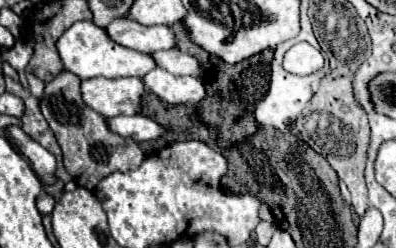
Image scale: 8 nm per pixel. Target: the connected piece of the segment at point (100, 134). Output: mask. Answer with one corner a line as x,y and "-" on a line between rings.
61,72
53,82
47,82
45,94
41,98
41,112
57,136
57,142
63,150
63,162
67,172
75,178
79,186
93,190
99,184
99,180
109,176
111,172
125,172
139,168
141,162
145,160
145,154
141,152
135,140
115,136
115,132
107,128
107,118
95,112
93,108
87,108
87,104
83,104
79,84
81,80
73,72

